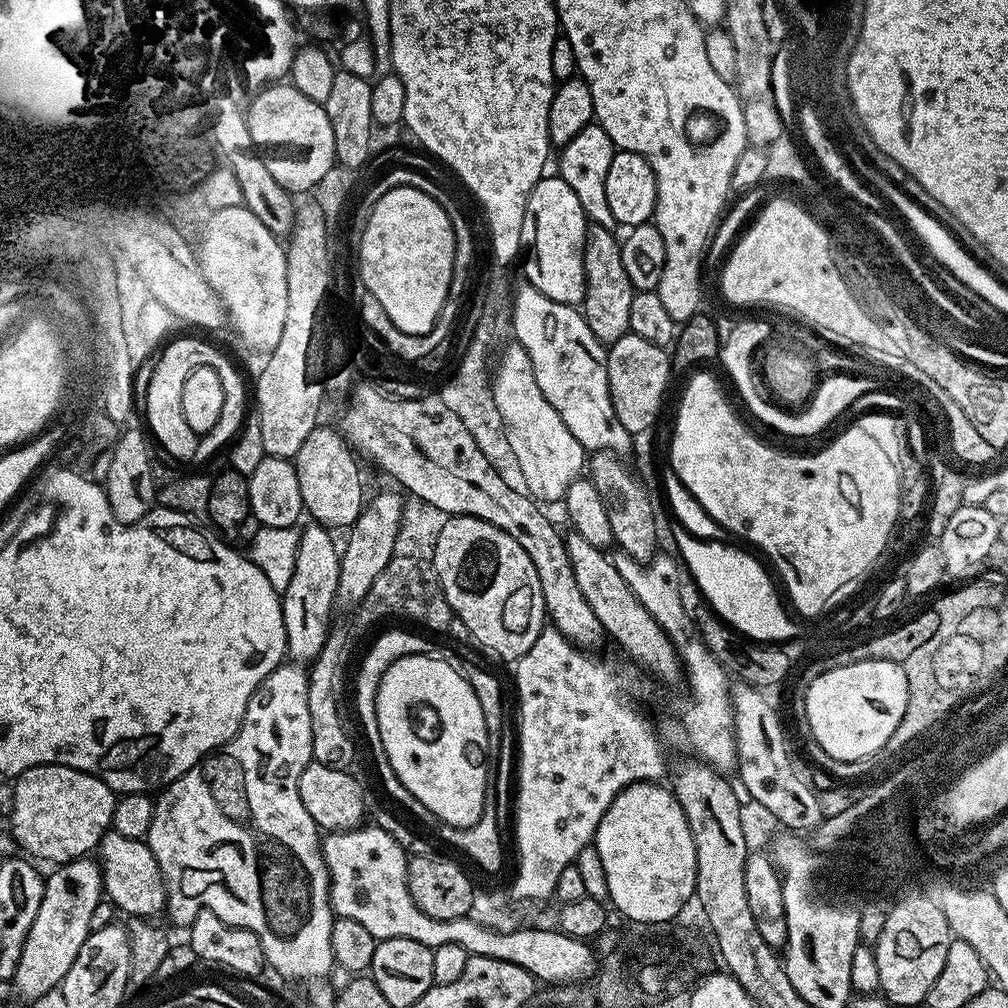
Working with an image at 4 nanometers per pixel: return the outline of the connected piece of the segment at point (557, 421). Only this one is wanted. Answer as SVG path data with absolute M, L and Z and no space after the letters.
M517 342L510 344L500 364L500 373L490 384L492 404L498 406L504 435L522 466L528 495L545 505L555 500L557 503L563 501L566 490L570 490L570 482L581 479L586 468L586 449L580 445L578 438L574 438L574 434L570 434L570 430L566 430L566 422L562 422L554 406L543 397L541 387L534 378L530 355Z

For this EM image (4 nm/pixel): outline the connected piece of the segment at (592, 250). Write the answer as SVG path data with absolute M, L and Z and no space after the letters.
M589 223L584 235L584 302L582 311L586 318L586 326L594 330L594 338L598 338L606 346L618 342L618 338L629 335L630 302L634 291L630 278L626 278L626 270L622 266L621 241L616 240L617 233L611 228L603 228Z

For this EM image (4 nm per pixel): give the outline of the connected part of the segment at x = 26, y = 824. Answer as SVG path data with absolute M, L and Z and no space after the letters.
M39 764L27 768L23 774L15 777L14 784L16 789L12 792L12 836L29 852L29 857L37 856L32 857L37 861L49 860L49 865L59 866L87 857L91 853L88 851L91 848L93 851L104 833L112 827L117 793L94 774L61 764Z

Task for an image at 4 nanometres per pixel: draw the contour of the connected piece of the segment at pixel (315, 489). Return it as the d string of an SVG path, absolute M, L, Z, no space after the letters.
M318 426L312 431L310 438L306 438L302 450L298 450L294 458L305 513L315 523L322 524L329 530L351 529L366 503L364 488L360 485L360 468L355 459L357 457L353 449L339 431L335 427L324 426Z

